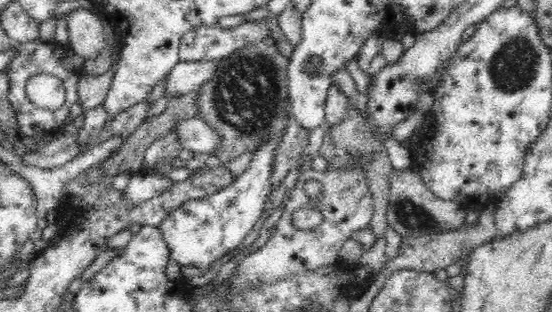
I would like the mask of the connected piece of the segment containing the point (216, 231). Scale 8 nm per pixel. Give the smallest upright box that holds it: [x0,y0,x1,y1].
[158,137,280,266]

